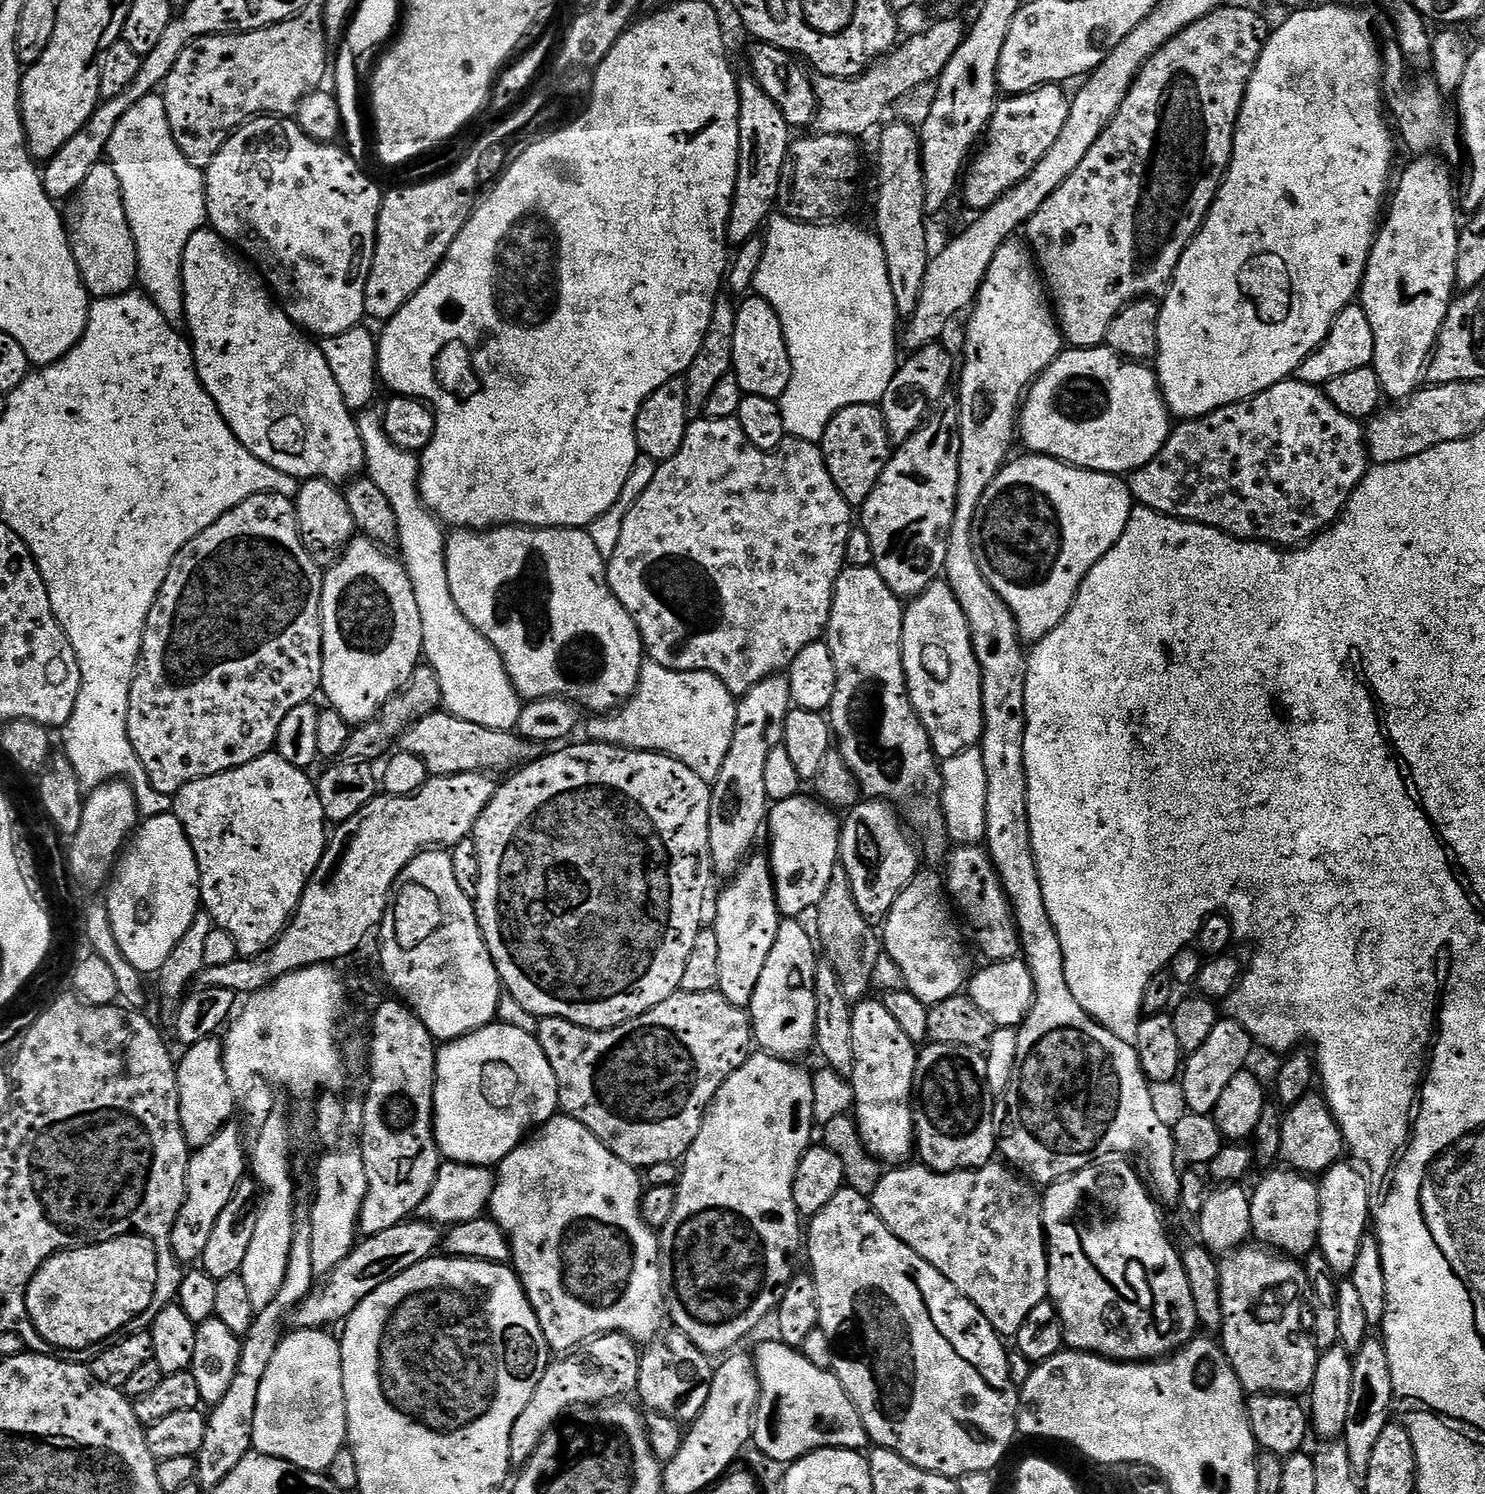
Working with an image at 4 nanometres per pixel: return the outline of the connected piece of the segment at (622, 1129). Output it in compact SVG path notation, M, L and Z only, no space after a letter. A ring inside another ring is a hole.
M719 990L707 992L706 994L676 992L670 998L666 998L666 1002L658 1002L658 1006L646 1010L646 1014L642 1014L622 1026L614 1026L601 1032L583 1028L569 1020L546 1016L539 1021L534 1035L539 1040L546 1058L550 1062L550 1070L554 1070L554 1078L558 1078L558 1090L560 1091L559 1111L565 1116L582 1122L582 1126L586 1126L586 1130L593 1132L611 1152L618 1154L618 1158L622 1158L622 1162L631 1164L637 1170L646 1170L658 1162L676 1164L683 1161L698 1134L698 1130L702 1126L704 1112L708 1105L712 1103L712 1099L718 1094L722 1082L726 1082L726 1078L730 1078L730 1074L734 1074L734 1070L738 1070L738 1066L742 1066L742 1062L746 1062L754 1052L754 1037L749 1013L745 1009L726 1002L726 998Z

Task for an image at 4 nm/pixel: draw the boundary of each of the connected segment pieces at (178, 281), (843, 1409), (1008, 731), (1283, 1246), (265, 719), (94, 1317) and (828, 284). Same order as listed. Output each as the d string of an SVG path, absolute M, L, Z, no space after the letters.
M153 94L142 98L138 106L126 110L114 126L114 134L108 140L107 159L122 182L123 204L126 206L127 222L134 236L139 270L137 283L141 291L151 298L172 329L181 331L186 325L184 283L181 278L182 256L192 234L205 227L208 204L205 198L204 172L195 167L174 142L170 134L170 122L166 118L163 95Z
M779 1338L762 1341L754 1351L754 1359L756 1377L760 1383L760 1401L756 1407L752 1440L758 1451L787 1466L820 1448L864 1450L869 1447L868 1432L864 1429L862 1418L835 1372L814 1366L814 1362L804 1357L803 1351L784 1344Z
M1013 238L1006 241L998 254L994 254L994 262L990 262L990 270L982 282L968 318L968 329L964 332L964 369L961 372L959 369L958 372L958 498L954 522L948 532L948 549L942 576L948 581L958 606L962 608L962 614L966 616L974 646L974 658L980 667L984 732L980 736L978 759L982 762L982 770L986 770L986 816L982 844L988 857L992 859L992 865L1000 879L1000 889L1012 906L1012 919L1016 921L1022 959L1028 965L1033 986L1032 1005L1016 1034L1018 1056L1014 1058L1014 1074L1010 1078L1010 1086L999 1097L994 1108L998 1152L1017 1173L1023 1174L1036 1186L1054 1184L1101 1160L1112 1157L1128 1158L1131 1157L1131 1152L1141 1152L1148 1156L1152 1176L1165 1202L1175 1205L1180 1199L1181 1177L1181 1171L1176 1170L1176 1144L1173 1142L1171 1127L1167 1123L1164 1125L1164 1120L1152 1101L1153 1089L1149 1080L1144 1077L1144 1071L1140 1069L1140 1059L1135 1047L1129 1041L1110 1034L1110 1030L1093 1020L1087 1010L1076 1001L1074 994L1070 994L1070 986L1066 982L1062 944L1058 942L1058 934L1050 922L1050 914L1042 898L1042 882L1038 878L1030 838L1028 779L1024 761L1024 707L1028 673L1026 648L1005 603L982 578L982 572L974 562L972 550L974 514L978 510L982 494L986 494L986 486L994 482L994 478L1009 459L1008 451L1012 448L1012 440L1014 444L1018 436L1021 403L1034 381L1062 351L1062 337L1049 293L1038 271L1038 265L1023 239Z
M1291 1170L1265 1171L1264 1177L1250 1192L1250 1226L1252 1236L1261 1245L1288 1258L1303 1258L1318 1248L1320 1190L1315 1179Z
M257 494L246 498L246 502L222 514L222 518L214 522L214 526L206 526L206 530L202 530L198 538L190 538L190 542L186 542L186 546L178 550L174 562L170 562L166 582L162 582L154 598L154 606L150 606L140 647L140 663L136 666L136 677L130 690L128 737L146 770L148 781L154 786L154 790L158 790L158 794L175 797L182 786L190 782L246 766L246 762L254 762L254 758L273 751L278 738L278 726L282 726L286 714L290 714L294 706L309 703L313 699L312 695L321 691L324 635L320 625L320 603L323 585L324 572L302 546L295 499L282 494Z
M136 1233L119 1236L110 1242L64 1249L44 1262L31 1279L26 1296L28 1317L49 1347L58 1347L59 1351L85 1349L105 1343L122 1328L127 1329L130 1322L135 1323L149 1308L159 1288L162 1264L158 1262L158 1255L160 1252L156 1244L148 1236Z
M776 214L769 219L763 237L764 253L754 292L775 310L782 322L792 377L778 403L788 436L794 440L819 442L828 423L846 406L879 405L898 367L898 317L890 290L890 274L886 274L886 254L875 234L848 223L803 224Z

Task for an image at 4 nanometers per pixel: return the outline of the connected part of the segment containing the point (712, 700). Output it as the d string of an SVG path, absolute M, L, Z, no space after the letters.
M645 662L631 698L619 710L589 719L592 721L588 724L587 739L615 748L661 752L690 766L698 778L711 782L718 778L718 770L722 770L722 762L730 754L737 703L737 697L714 674L675 672L660 664Z

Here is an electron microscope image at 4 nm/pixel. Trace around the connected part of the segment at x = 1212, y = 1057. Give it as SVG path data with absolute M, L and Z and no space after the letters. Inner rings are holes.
M1231 1018L1217 1019L1214 1030L1198 1050L1187 1053L1182 1064L1182 1081L1184 1080L1184 1104L1193 1116L1212 1116L1218 1106L1218 1098L1226 1091L1230 1078L1245 1071L1248 1055L1254 1049L1254 1041L1248 1031Z

